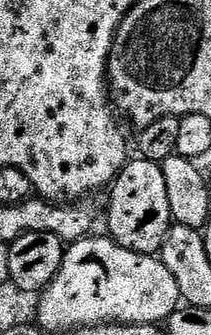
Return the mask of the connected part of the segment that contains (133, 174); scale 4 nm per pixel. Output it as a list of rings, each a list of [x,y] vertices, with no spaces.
[[[139,156],[127,161],[109,187],[109,194],[110,211],[106,214],[109,237],[137,254],[157,255],[172,225],[161,165]]]

